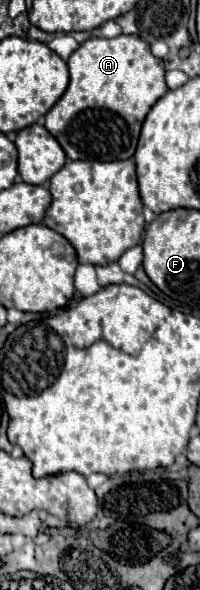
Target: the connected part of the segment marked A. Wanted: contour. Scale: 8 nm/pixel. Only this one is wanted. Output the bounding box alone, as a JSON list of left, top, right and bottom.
[44,35,168,159]

